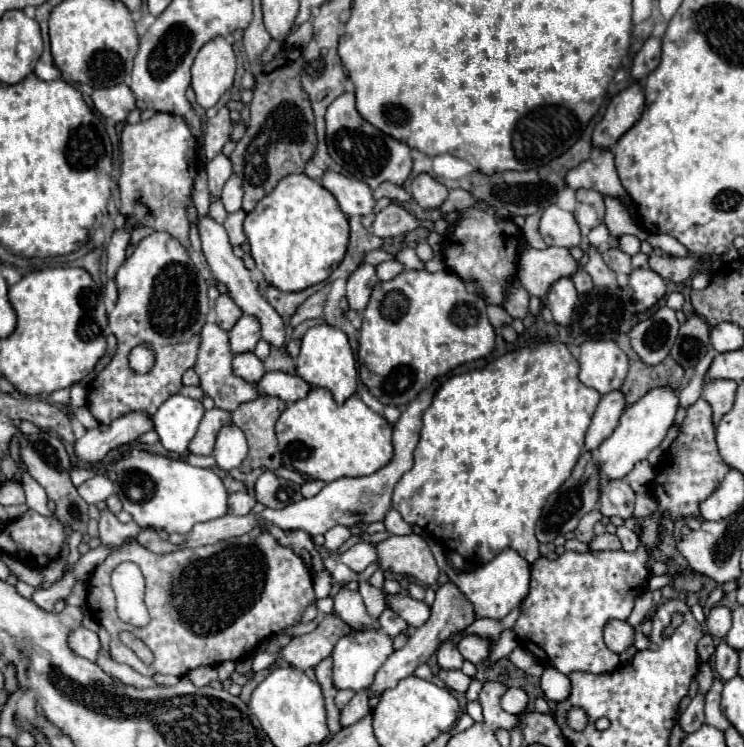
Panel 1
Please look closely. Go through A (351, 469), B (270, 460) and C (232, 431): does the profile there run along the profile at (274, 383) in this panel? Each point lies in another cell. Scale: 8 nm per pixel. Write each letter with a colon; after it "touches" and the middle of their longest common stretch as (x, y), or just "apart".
A: touches (300, 397)
B: touches (275, 396)
C: apart

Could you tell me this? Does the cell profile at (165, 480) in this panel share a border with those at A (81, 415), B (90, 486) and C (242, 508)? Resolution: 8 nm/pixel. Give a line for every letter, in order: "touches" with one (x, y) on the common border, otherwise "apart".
A: apart
B: touches (114, 484)
C: touches (226, 501)

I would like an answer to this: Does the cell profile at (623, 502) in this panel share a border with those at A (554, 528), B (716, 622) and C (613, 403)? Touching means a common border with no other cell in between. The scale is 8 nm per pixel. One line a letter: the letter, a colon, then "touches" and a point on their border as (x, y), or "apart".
A: touches (598, 495)
B: apart
C: apart

